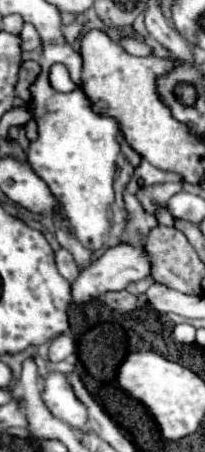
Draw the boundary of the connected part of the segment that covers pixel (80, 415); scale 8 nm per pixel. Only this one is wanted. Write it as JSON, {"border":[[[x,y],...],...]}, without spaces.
{"border":[[[50,372],[44,376],[42,382],[42,402],[52,412],[54,418],[70,424],[74,430],[86,430],[86,408],[76,398],[72,386],[68,384],[66,376],[60,372]]]}

